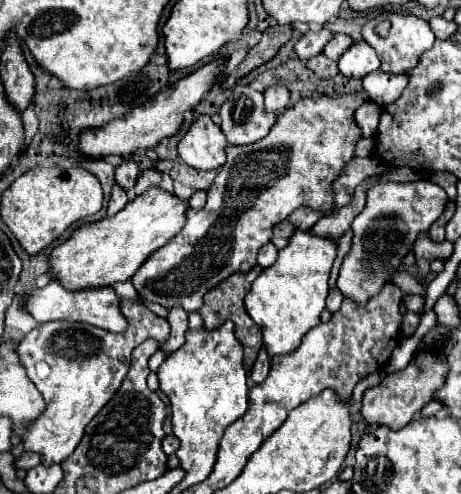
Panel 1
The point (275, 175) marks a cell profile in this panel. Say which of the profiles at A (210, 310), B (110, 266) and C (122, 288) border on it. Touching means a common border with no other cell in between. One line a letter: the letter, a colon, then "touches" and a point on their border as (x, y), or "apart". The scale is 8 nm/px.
A: touches (223, 280)
B: touches (164, 245)
C: touches (136, 289)

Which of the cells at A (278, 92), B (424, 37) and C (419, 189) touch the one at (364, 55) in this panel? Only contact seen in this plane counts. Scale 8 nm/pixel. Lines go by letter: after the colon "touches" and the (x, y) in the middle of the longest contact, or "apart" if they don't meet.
A: apart
B: touches (375, 51)
C: apart

